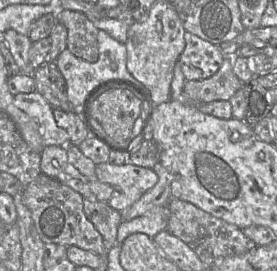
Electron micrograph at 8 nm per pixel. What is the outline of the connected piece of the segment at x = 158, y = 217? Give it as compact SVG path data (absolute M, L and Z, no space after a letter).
M165 205L155 207L132 220L122 221L118 227L117 244L122 244L129 235L134 233L144 233L153 239L159 232L167 230L168 218L169 208Z

